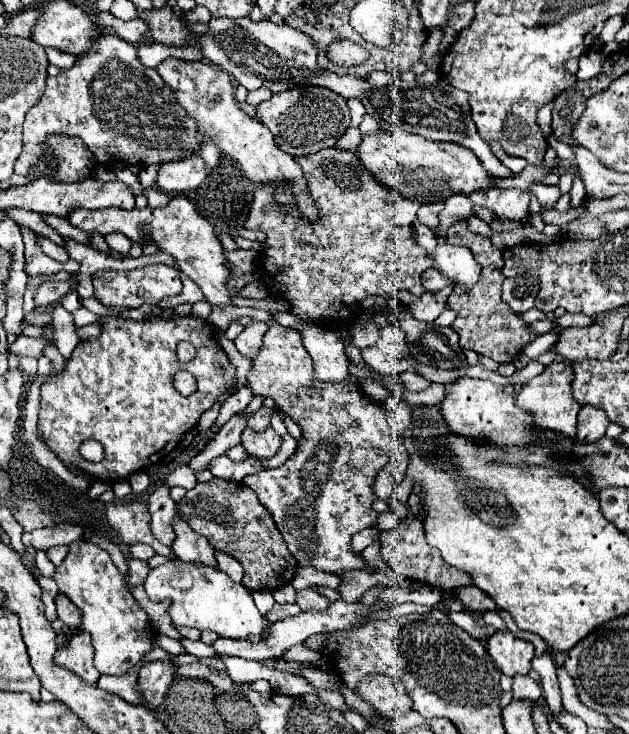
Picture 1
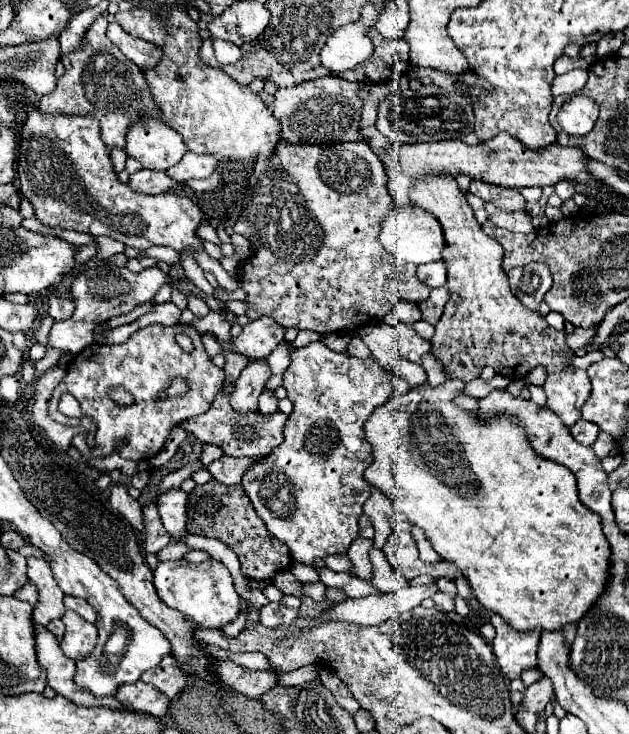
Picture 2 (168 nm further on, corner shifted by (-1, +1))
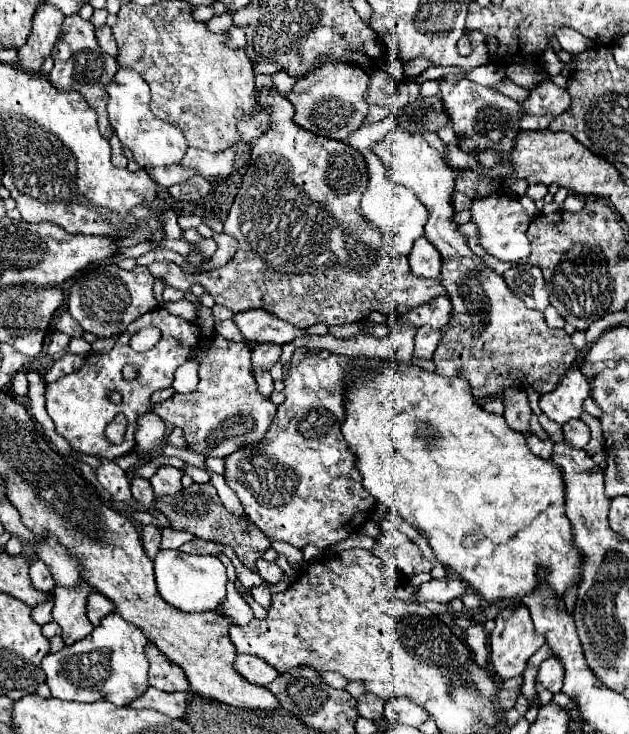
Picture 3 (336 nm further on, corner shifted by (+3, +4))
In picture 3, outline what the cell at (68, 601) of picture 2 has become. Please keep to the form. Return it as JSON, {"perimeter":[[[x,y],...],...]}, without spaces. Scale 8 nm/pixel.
{"perimeter":[[[92,591],[90,597],[88,597],[86,609],[88,609],[88,619],[90,619],[90,623],[92,623],[92,625],[98,625],[104,615],[108,615],[108,613],[114,611],[114,603],[112,603],[110,599],[106,599],[104,595],[100,595],[98,591]]]}

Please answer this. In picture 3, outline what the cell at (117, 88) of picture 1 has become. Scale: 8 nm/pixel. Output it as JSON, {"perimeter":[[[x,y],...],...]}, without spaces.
{"perimeter":[[[70,15],[64,19],[62,23],[62,31],[56,43],[56,49],[52,51],[52,59],[54,59],[54,69],[48,75],[48,81],[56,87],[56,89],[64,89],[64,91],[78,91],[88,105],[96,111],[98,115],[98,127],[102,137],[110,139],[114,135],[112,125],[108,123],[108,113],[106,113],[106,103],[108,103],[108,83],[112,79],[112,75],[116,75],[118,65],[116,59],[108,53],[102,51],[102,47],[96,41],[94,35],[94,25],[86,19],[82,19],[80,15]]]}

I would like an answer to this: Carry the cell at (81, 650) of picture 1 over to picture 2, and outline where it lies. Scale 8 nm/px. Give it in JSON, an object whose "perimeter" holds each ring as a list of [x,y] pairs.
{"perimeter":[[[66,610],[62,616],[62,622],[66,626],[66,632],[64,632],[64,638],[60,644],[64,654],[72,660],[86,658],[98,640],[96,626],[86,622],[74,610]]]}

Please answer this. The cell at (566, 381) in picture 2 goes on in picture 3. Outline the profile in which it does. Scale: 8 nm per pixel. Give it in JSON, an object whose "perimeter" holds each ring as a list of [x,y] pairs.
{"perimeter":[[[572,367],[554,387],[554,391],[540,395],[540,409],[548,415],[548,419],[564,425],[568,419],[580,417],[582,403],[588,393],[590,385],[580,367]]]}

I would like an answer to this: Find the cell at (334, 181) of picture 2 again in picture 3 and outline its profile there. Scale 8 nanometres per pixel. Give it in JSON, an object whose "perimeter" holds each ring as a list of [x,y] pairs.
{"perimeter":[[[260,89],[258,103],[262,107],[272,107],[272,127],[250,143],[252,163],[224,223],[224,233],[238,239],[240,247],[236,255],[224,267],[204,273],[184,273],[182,267],[172,261],[150,263],[150,273],[180,291],[190,291],[192,285],[200,283],[218,305],[224,305],[234,313],[266,309],[298,329],[308,329],[316,323],[328,327],[356,323],[368,319],[372,311],[404,315],[410,309],[444,295],[446,291],[440,279],[414,277],[408,267],[408,255],[400,255],[394,247],[384,245],[380,230],[372,227],[360,213],[360,199],[368,185],[368,169],[362,153],[348,143],[332,141],[294,125],[292,105],[274,89]]]}

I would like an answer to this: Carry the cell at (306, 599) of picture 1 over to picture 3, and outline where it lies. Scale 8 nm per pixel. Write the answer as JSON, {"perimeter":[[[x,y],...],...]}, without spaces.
{"perimeter":[[[258,559],[256,567],[258,567],[258,575],[266,583],[278,583],[278,581],[284,579],[284,573],[282,573],[282,569],[276,563],[268,563],[266,559]]]}

